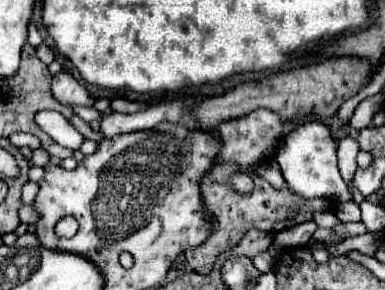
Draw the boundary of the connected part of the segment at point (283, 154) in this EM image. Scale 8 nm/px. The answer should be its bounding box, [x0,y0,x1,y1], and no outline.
[276,122,354,202]

